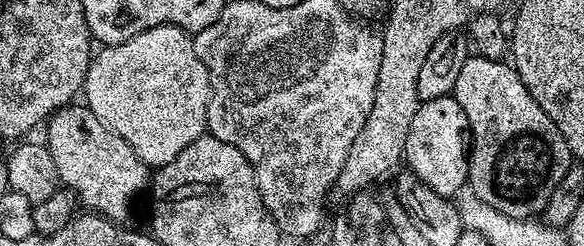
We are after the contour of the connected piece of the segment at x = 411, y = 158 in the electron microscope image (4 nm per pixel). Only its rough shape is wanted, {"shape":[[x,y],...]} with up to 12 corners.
{"shape":[[455,97],[416,107],[404,159],[455,196],[468,183],[468,118]]}

